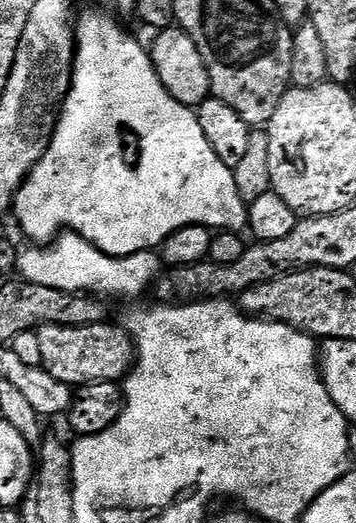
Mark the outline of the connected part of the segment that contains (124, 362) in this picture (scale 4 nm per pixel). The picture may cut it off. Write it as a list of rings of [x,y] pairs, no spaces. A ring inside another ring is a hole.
[[[113,322],[65,327],[59,323],[45,323],[37,328],[40,337],[40,353],[44,357],[42,370],[56,381],[66,383],[72,389],[83,387],[86,383],[125,380],[136,362],[136,348],[130,332],[125,326],[113,327]]]

